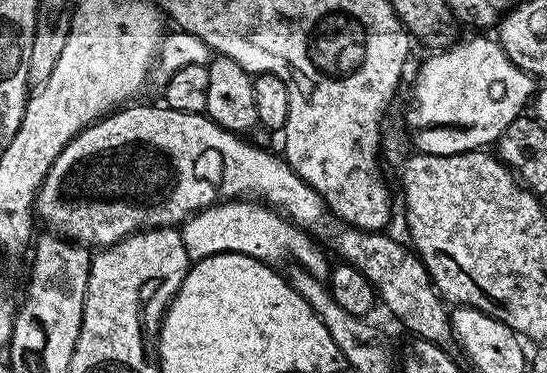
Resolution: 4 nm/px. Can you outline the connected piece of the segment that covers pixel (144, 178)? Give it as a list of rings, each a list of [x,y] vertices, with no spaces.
[[[129,104],[124,108],[118,109],[116,112],[96,121],[91,126],[86,126],[80,134],[72,138],[65,147],[59,152],[59,156],[53,159],[53,166],[47,172],[47,176],[43,180],[41,189],[37,191],[37,201],[35,203],[35,214],[38,219],[41,218],[50,226],[54,235],[60,236],[68,241],[78,243],[86,248],[104,248],[106,246],[114,246],[116,242],[122,242],[124,238],[129,238],[133,234],[140,234],[147,230],[160,230],[162,228],[173,228],[178,224],[184,223],[186,220],[193,217],[194,214],[206,210],[208,206],[216,206],[230,200],[264,200],[274,210],[287,216],[288,221],[294,226],[300,226],[302,230],[308,232],[314,239],[320,240],[322,243],[330,242],[339,253],[342,254],[344,261],[350,266],[356,266],[357,269],[363,272],[363,276],[367,276],[367,280],[371,280],[371,284],[377,287],[377,292],[380,301],[385,302],[385,306],[413,333],[413,336],[422,338],[428,342],[434,342],[436,346],[448,347],[449,341],[454,341],[453,323],[451,321],[451,310],[444,298],[437,292],[437,287],[433,284],[433,279],[429,277],[429,269],[424,264],[424,261],[408,245],[405,246],[401,242],[396,242],[393,238],[388,238],[388,233],[374,232],[372,230],[358,230],[356,226],[347,226],[336,214],[330,212],[323,199],[311,189],[296,172],[290,168],[284,157],[273,154],[268,154],[265,150],[260,150],[257,146],[248,146],[244,142],[245,138],[238,136],[223,127],[218,126],[208,116],[198,117],[196,114],[188,114],[187,112],[178,112],[164,104],[158,106],[137,106],[138,104]]]

